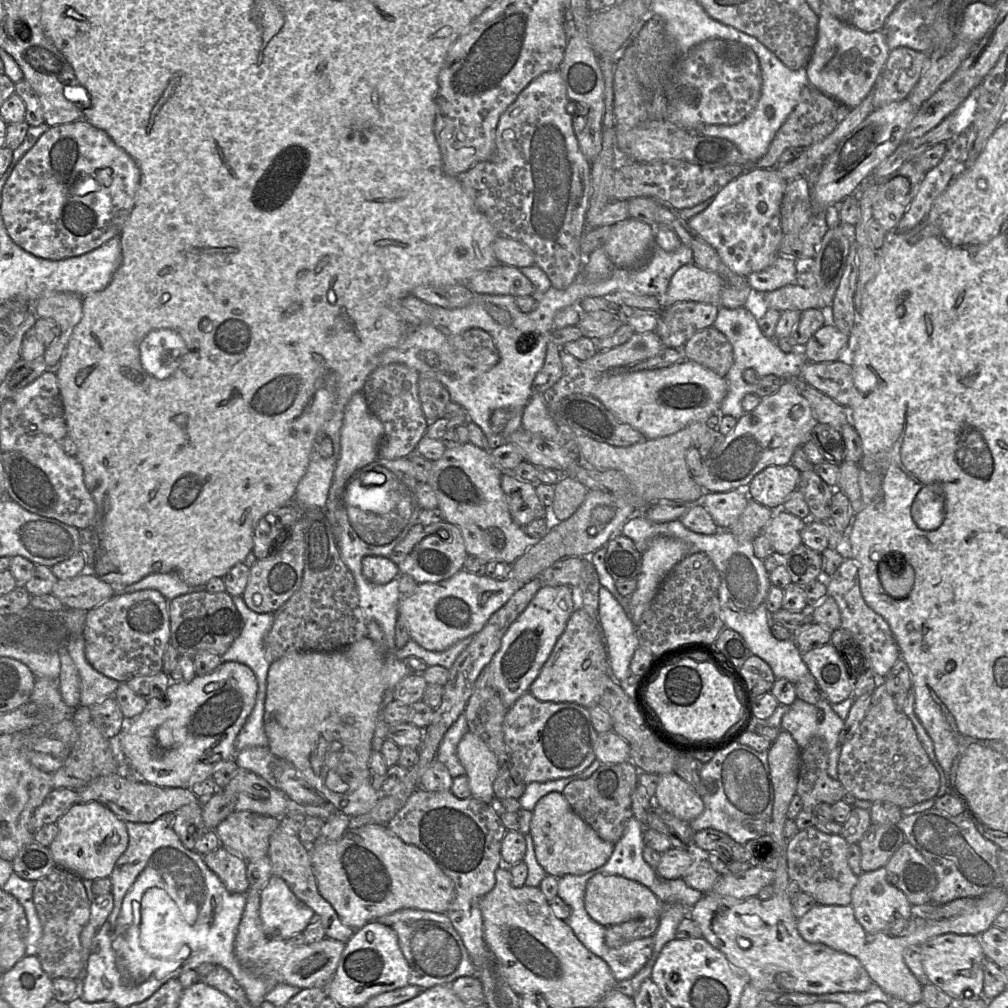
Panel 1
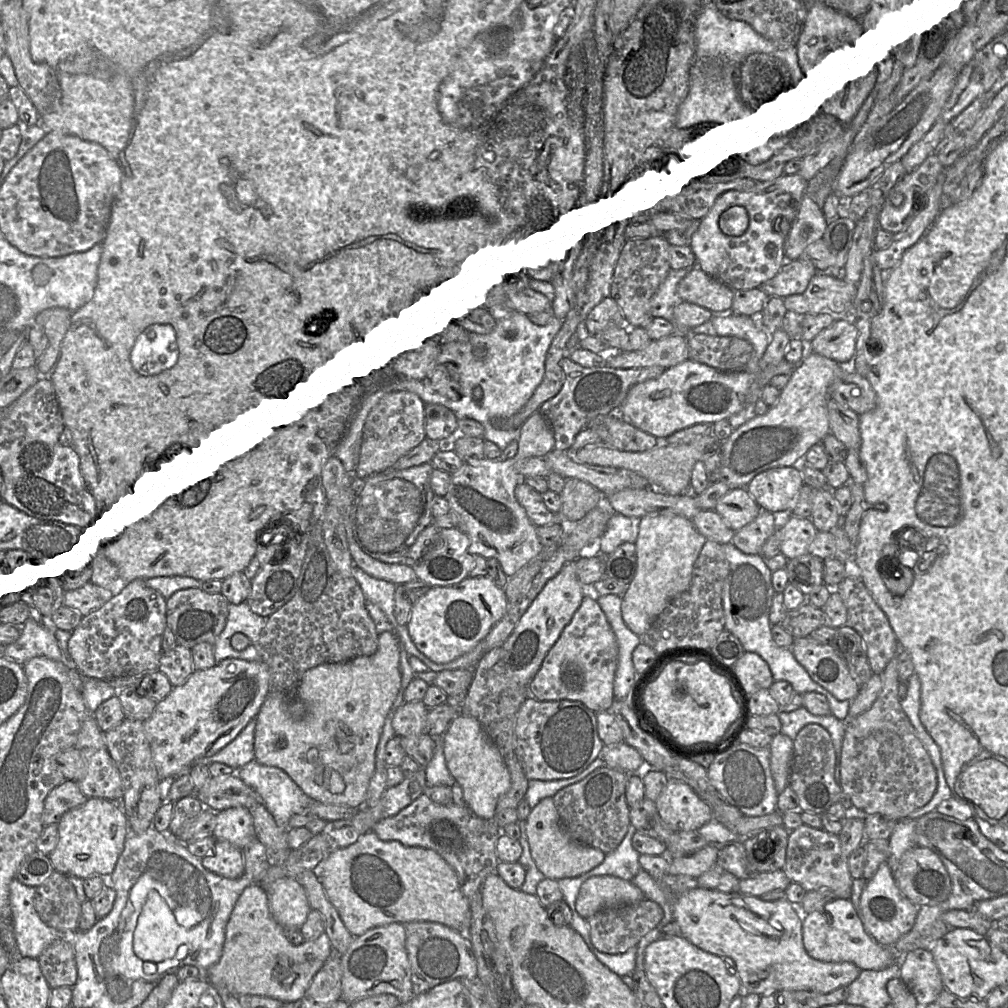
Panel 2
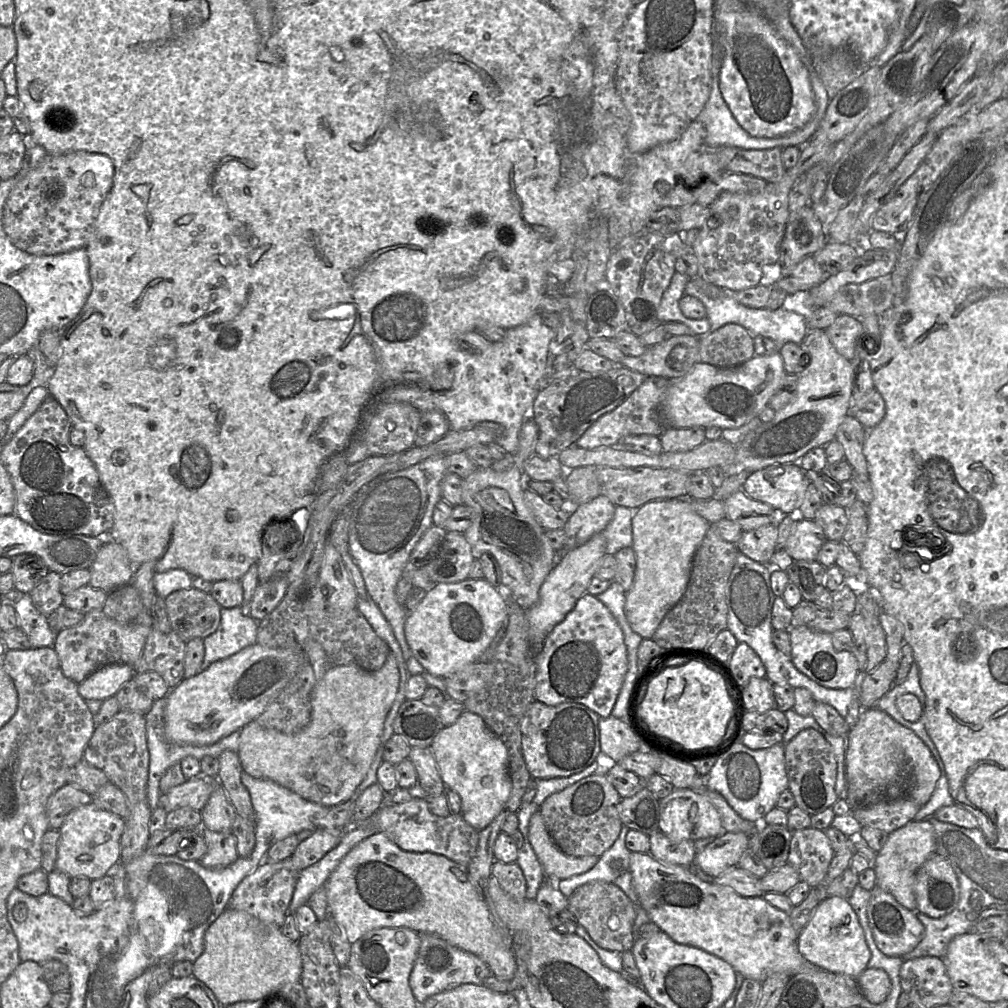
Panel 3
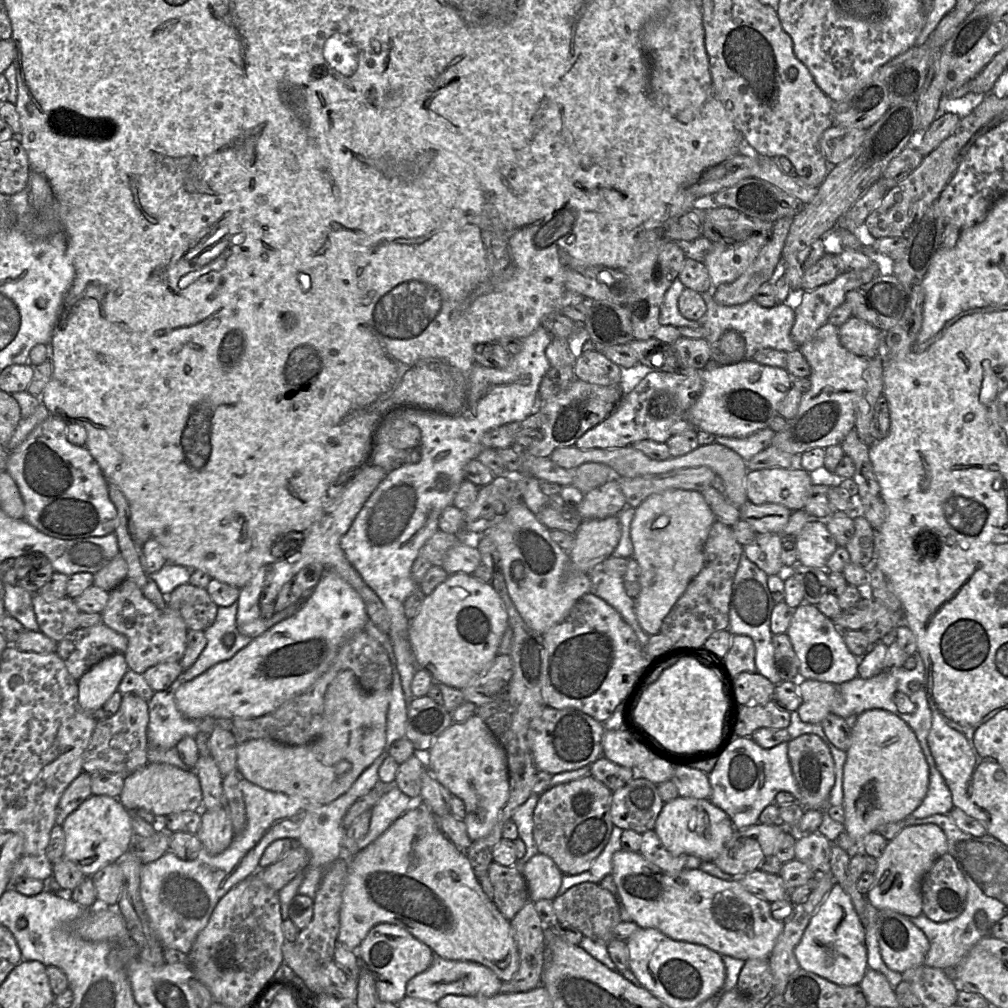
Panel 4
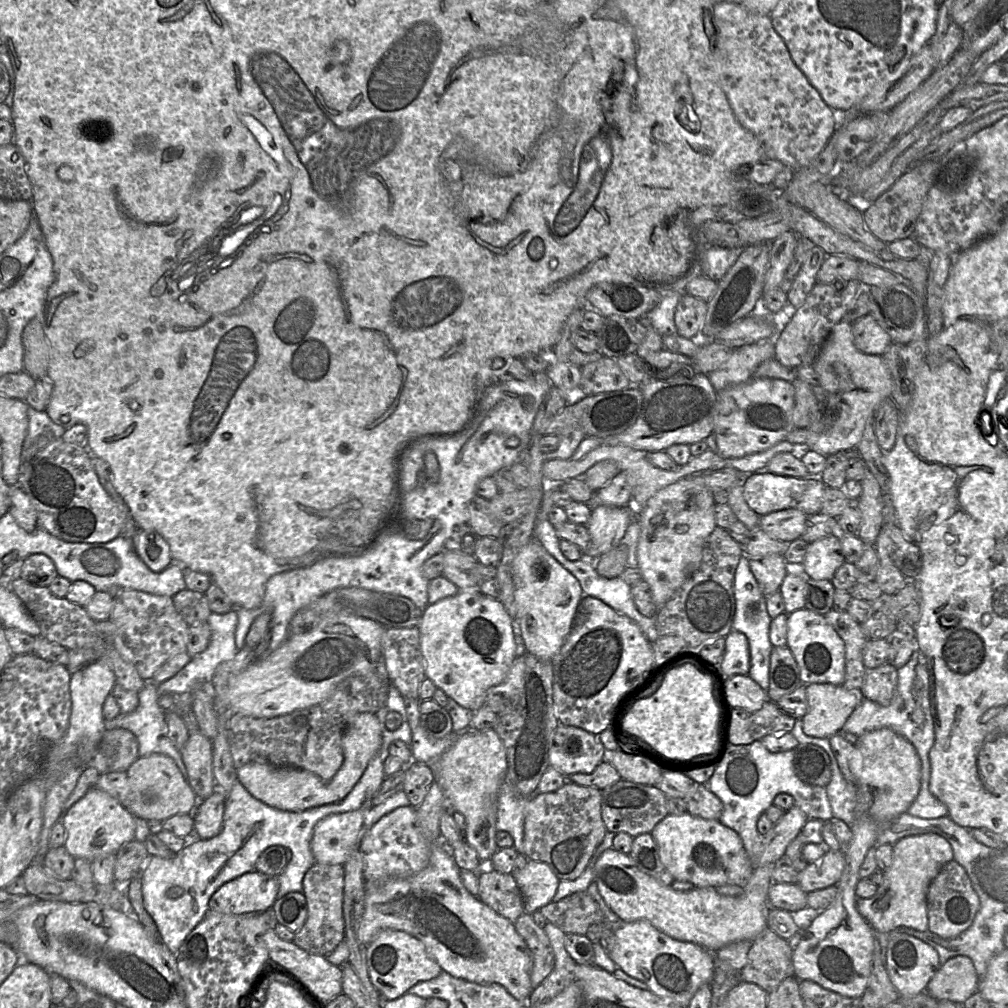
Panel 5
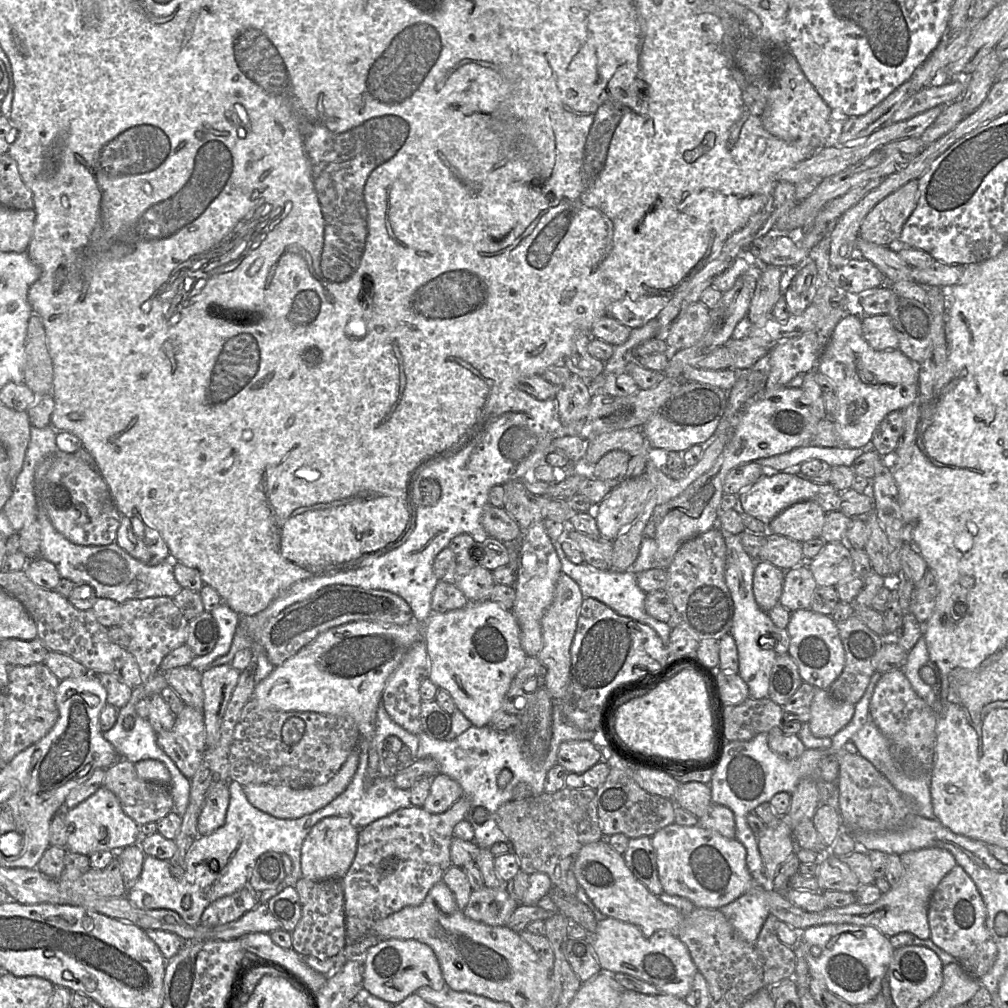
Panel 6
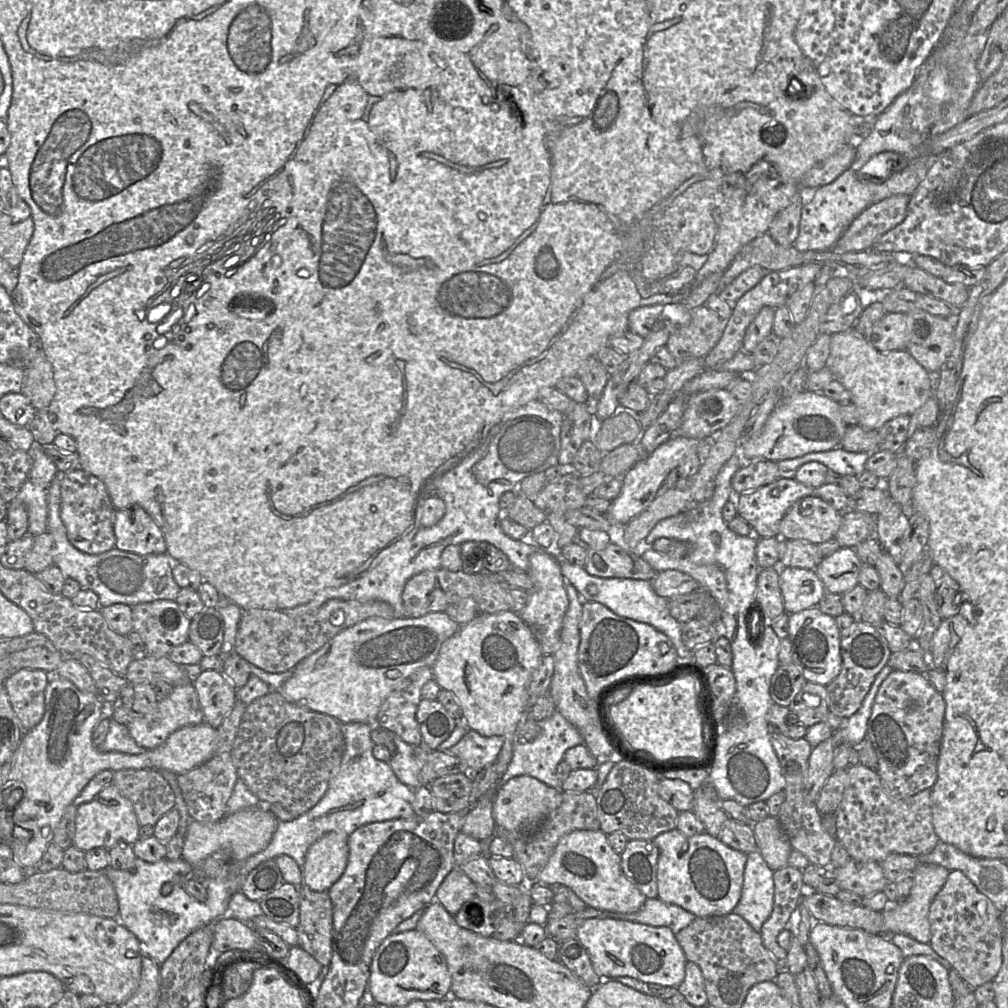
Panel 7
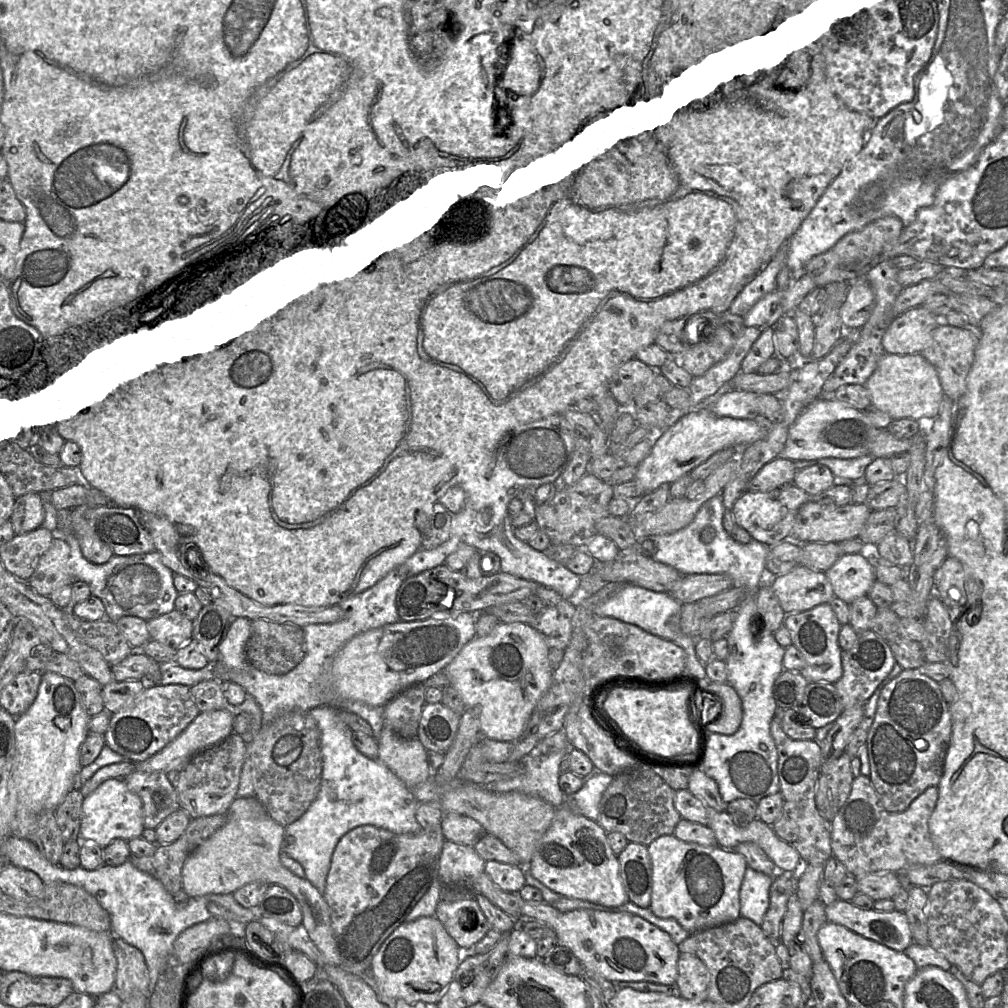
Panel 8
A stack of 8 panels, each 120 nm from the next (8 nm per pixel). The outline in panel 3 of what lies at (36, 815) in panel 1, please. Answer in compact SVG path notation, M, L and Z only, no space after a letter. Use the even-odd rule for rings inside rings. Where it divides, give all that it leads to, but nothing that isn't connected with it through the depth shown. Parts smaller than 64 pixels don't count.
M67 782L48 799L46 812L49 827L60 829L65 816L73 809L91 802L91 795L85 790Z

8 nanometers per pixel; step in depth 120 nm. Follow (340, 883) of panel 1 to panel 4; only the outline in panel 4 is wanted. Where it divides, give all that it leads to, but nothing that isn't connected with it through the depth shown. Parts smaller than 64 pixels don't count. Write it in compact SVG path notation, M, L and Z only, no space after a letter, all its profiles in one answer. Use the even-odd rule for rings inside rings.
M423 801L397 818L379 837L347 861L337 944L357 951L368 932L380 923L401 927L426 944L436 956L484 965L502 982L511 980L518 971L520 958L510 922L482 891L466 853L459 851L443 835L438 818Z

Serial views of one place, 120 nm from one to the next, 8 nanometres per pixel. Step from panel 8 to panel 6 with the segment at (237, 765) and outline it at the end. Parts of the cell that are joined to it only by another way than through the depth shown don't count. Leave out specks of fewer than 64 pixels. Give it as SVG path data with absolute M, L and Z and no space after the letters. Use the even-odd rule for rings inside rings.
M221 781L209 793L198 817L199 836L211 834L224 823L230 801L229 783Z

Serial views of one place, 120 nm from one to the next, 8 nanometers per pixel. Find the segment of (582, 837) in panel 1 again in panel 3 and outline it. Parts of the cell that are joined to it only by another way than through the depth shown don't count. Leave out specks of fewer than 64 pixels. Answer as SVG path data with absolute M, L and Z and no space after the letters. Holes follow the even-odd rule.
M539 810L530 818L528 837L546 880L560 881L583 874L599 860L597 856L573 857L564 854L550 837Z

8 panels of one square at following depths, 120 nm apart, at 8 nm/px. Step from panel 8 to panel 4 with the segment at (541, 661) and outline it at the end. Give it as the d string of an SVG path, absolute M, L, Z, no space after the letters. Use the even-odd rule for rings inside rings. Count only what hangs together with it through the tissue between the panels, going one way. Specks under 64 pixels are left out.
M458 573L425 596L420 613L409 622L408 639L417 666L431 675L433 683L462 690L495 659L508 627L507 612L494 587Z

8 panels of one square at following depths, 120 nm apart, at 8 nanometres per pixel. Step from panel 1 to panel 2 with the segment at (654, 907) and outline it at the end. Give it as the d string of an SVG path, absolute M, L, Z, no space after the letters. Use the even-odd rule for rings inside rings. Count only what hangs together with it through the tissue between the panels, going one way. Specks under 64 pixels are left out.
M610 875L593 876L581 885L575 909L580 916L587 919L600 910L635 904L644 899L643 892L630 881Z

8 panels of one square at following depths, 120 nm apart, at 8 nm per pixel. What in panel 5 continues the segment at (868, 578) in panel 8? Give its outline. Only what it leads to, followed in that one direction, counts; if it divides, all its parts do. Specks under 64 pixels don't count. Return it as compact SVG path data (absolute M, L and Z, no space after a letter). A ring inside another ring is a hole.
M831 534L809 543L803 570L814 580L831 580L844 562L839 534Z

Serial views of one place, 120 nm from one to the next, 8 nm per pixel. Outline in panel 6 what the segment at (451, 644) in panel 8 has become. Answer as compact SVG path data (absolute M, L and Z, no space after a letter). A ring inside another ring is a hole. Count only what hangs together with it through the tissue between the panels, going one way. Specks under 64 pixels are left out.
M355 621L319 634L294 656L255 684L252 697L262 706L280 711L309 711L325 715L347 715L354 719L360 740L371 742L377 709L390 675L398 668L410 647L424 636L424 624L412 621L406 625L383 625L372 621Z

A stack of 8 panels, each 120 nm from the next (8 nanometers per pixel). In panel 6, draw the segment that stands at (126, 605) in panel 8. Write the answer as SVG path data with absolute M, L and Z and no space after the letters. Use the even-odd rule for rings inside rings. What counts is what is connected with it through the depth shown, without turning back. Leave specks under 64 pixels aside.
M38 506L38 521L42 537L39 556L53 563L61 578L69 579L75 585L91 586L97 598L108 598L122 604L129 599L160 596L173 598L182 589L175 579L174 563L170 559L149 566L132 557L116 542L103 546L74 544L54 528L43 506Z

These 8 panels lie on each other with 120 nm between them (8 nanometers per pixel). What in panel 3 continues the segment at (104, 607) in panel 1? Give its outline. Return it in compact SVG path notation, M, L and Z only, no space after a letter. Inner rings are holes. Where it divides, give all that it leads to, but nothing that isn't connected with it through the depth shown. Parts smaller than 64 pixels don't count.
M145 562L135 566L134 578L131 582L138 591L145 607L139 614L136 623L123 624L105 615L102 609L92 610L85 614L78 625L64 628L56 634L53 649L55 650L63 674L79 684L97 669L123 663L133 666L140 658L146 639L153 627L152 608L156 597L153 576L155 568L153 562Z

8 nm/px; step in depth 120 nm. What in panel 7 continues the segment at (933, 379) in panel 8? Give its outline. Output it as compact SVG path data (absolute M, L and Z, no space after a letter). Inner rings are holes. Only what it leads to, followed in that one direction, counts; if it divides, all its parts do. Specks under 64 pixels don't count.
M853 328L831 335L830 355L826 365L839 383L849 392L851 403L859 413L859 426L878 431L887 421L901 416L912 415L929 399L933 392L933 379L907 350L881 352Z

